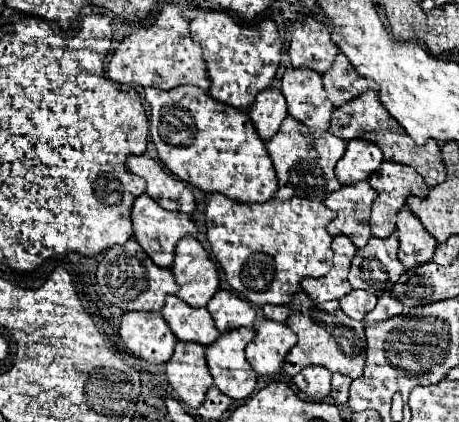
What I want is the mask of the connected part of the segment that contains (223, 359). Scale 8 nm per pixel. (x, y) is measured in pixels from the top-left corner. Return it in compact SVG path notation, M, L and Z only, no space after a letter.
M234 329L232 333L222 333L214 345L206 347L206 361L210 367L210 373L214 377L214 385L232 399L248 399L254 393L258 375L248 365L244 357L244 347L254 339L254 329Z

